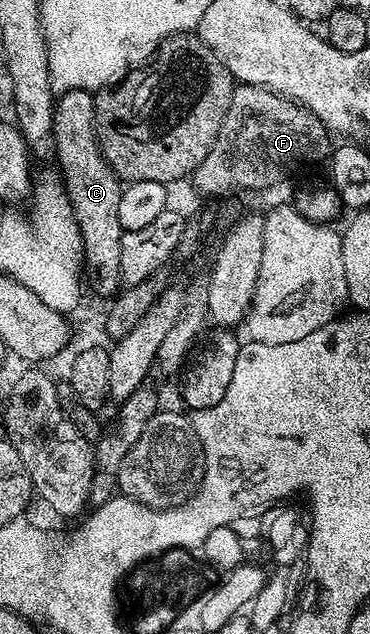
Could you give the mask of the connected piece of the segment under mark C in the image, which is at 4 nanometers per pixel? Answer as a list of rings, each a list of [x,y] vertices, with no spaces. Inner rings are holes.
[[[80,88],[60,93],[53,106],[52,147],[57,152],[57,162],[63,172],[64,190],[69,196],[69,205],[73,208],[73,217],[77,220],[81,232],[83,262],[87,272],[93,275],[93,284],[105,295],[112,297],[121,284],[119,270],[119,249],[122,248],[125,229],[119,218],[119,202],[123,191],[123,181],[111,170],[103,158],[97,141],[95,126],[94,93]]]

